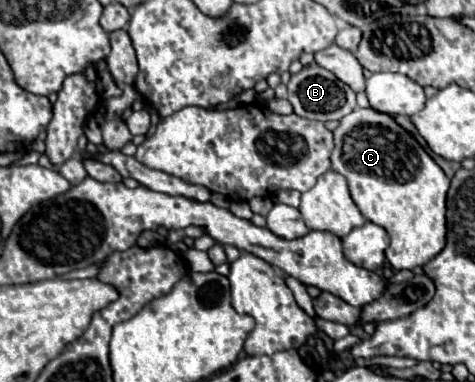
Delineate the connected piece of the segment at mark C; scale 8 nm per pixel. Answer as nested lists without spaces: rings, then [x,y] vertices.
[[[356,108],[352,114],[342,118],[340,126],[334,130],[334,144],[332,170],[346,176],[350,194],[366,220],[382,226],[388,232],[390,246],[386,250],[386,260],[392,264],[392,268],[412,270],[438,256],[446,246],[446,192],[450,188],[450,180],[426,154],[426,150],[404,128],[400,128],[392,116],[372,108]]]

